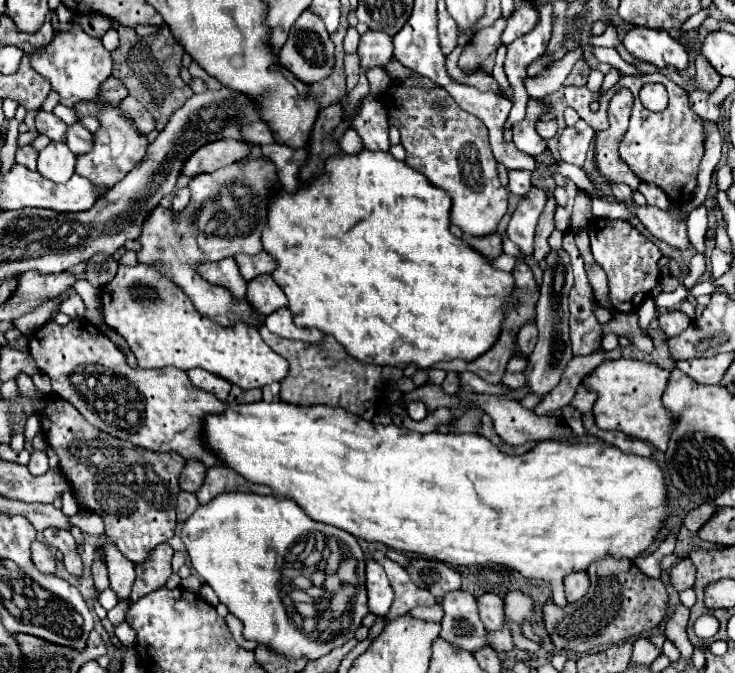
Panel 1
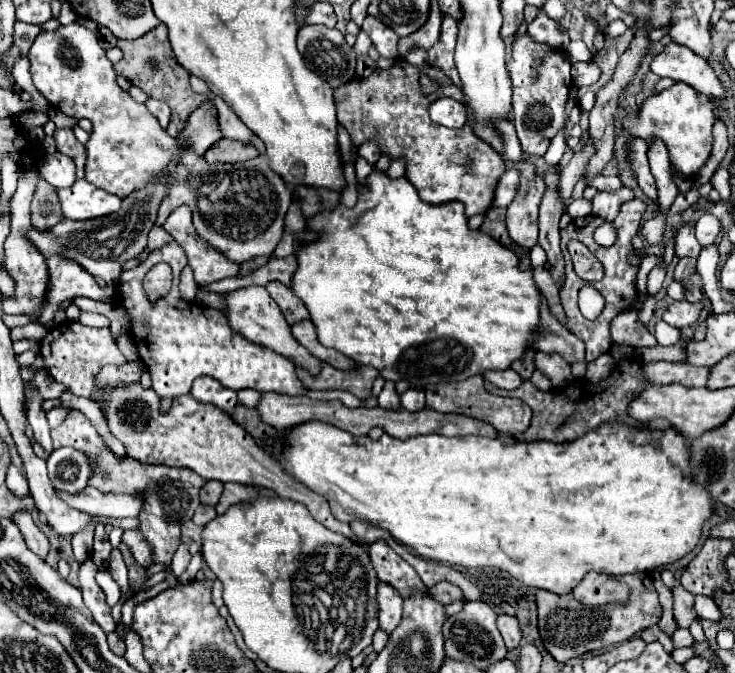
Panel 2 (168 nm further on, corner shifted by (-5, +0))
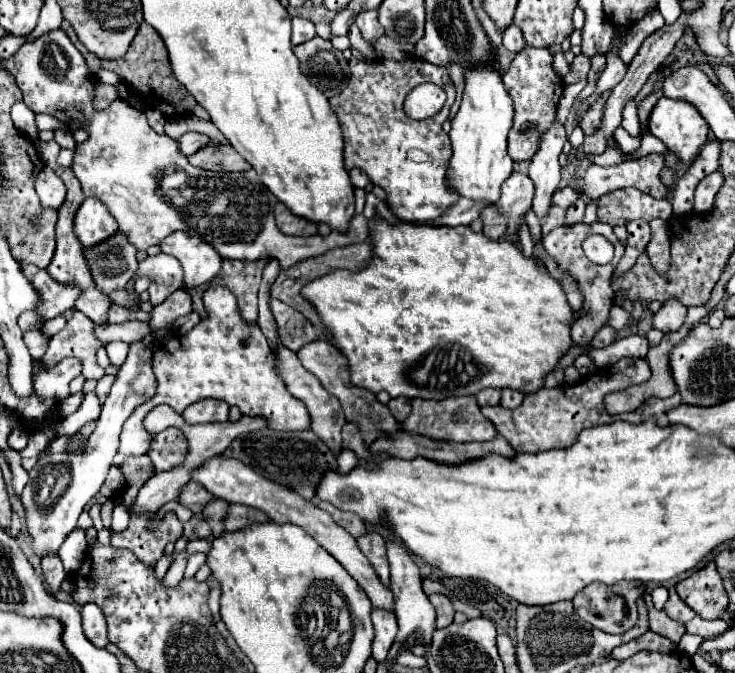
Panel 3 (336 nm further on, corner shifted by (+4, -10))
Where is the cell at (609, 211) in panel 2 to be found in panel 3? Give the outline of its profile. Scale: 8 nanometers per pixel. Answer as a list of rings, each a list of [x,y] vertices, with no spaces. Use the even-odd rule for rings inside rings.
[[[620,188],[598,198],[598,220],[614,222],[618,218],[628,220],[652,218],[668,220],[672,214],[672,204],[666,199],[655,199],[636,188]]]

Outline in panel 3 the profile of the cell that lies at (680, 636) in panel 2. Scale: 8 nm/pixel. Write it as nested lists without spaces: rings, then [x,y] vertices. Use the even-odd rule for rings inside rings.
[[[684,634],[684,636],[682,636],[682,640],[680,640],[680,644],[678,644],[678,650],[680,650],[680,652],[684,652],[684,654],[688,654],[688,656],[692,656],[692,654],[696,654],[696,650],[698,650],[700,642],[702,642],[702,636]]]

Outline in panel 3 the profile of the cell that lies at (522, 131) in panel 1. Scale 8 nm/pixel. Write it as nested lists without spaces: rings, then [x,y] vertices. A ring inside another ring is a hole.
[[[526,46],[516,52],[508,70],[504,72],[504,84],[514,100],[514,124],[508,134],[508,154],[514,162],[530,162],[540,146],[542,134],[552,126],[556,116],[556,106],[562,96],[562,78],[552,68],[552,50],[550,48],[532,48]]]

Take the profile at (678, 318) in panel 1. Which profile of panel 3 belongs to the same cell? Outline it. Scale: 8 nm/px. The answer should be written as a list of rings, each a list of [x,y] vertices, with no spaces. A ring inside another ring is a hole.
[[[668,300],[662,304],[660,312],[654,314],[654,328],[660,332],[676,332],[686,318],[686,306],[676,300]]]

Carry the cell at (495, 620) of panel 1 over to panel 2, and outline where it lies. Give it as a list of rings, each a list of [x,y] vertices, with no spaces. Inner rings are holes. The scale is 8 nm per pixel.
[[[501,614],[497,618],[497,626],[499,626],[499,632],[501,632],[505,644],[507,644],[507,650],[515,650],[521,642],[521,628],[519,628],[517,618]]]

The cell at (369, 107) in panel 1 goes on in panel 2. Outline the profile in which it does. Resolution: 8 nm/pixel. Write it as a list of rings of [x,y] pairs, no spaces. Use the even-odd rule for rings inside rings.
[[[365,142],[365,144],[359,148],[359,156],[365,158],[365,160],[373,166],[373,164],[379,160],[381,152],[379,152],[379,146],[377,146],[377,144],[373,144],[373,142]]]

